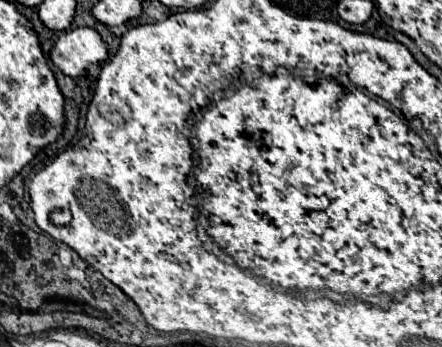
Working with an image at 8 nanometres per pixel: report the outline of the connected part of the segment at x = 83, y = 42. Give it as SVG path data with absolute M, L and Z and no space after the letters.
M73 28L57 38L49 58L65 76L77 78L89 64L107 60L107 46L93 28Z

